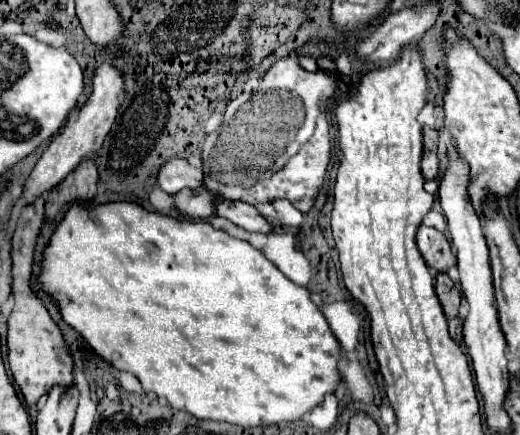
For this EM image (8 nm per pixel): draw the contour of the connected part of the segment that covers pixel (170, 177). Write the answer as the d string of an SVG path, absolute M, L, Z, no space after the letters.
M171 159L161 167L157 183L165 193L175 195L181 189L199 189L203 185L203 173L191 167L185 159Z

